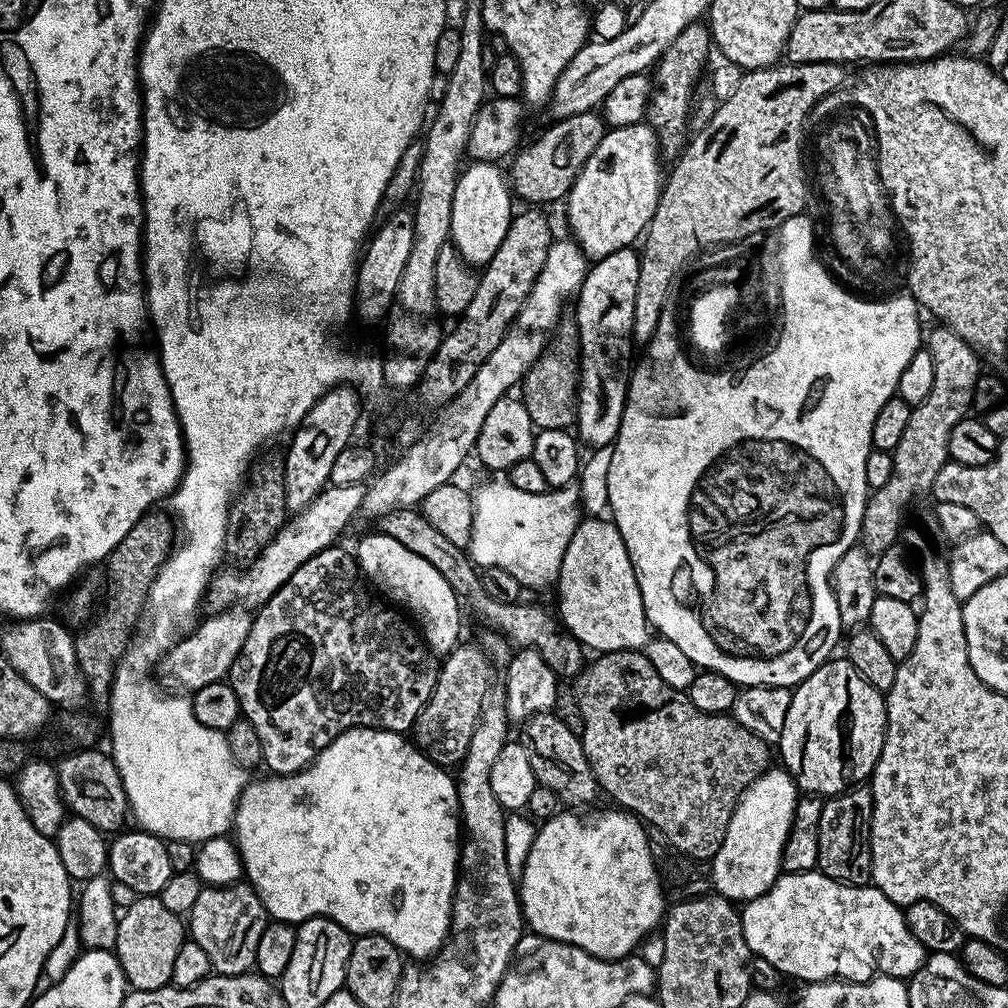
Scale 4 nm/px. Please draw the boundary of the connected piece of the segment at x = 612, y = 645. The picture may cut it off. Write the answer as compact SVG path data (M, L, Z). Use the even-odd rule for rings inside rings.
M608 518L581 519L567 543L554 591L558 594L556 612L561 624L587 649L602 654L622 649L644 650L658 676L670 687L687 690L690 682L694 682L698 669L686 654L682 654L682 650L678 650L678 646L660 636L650 642L652 630L636 572L615 521Z

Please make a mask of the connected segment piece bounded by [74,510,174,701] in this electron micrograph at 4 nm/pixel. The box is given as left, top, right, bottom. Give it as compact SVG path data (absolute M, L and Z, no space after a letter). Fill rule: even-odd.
M152 510L141 516L140 521L128 531L126 538L122 538L122 542L118 542L118 546L114 546L114 550L108 555L106 567L108 580L112 583L108 588L108 605L105 606L104 613L97 618L96 624L75 633L78 666L91 699L92 696L96 700L109 699L116 665L129 646L130 637L133 635L132 627L135 626L140 611L145 611L148 591L152 589L154 578L174 547L173 521L168 521L162 513L156 511Z

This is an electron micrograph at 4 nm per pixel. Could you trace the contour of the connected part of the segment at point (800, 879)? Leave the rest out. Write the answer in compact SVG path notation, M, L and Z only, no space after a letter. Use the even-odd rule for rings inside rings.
M819 870L811 872L784 872L773 882L770 890L766 890L766 894L749 900L743 905L740 912L740 921L742 922L742 934L746 938L746 946L753 957L761 956L770 967L777 968L782 975L793 976L796 980L804 980L803 983L805 985L820 984L823 980L834 980L837 978L853 982L872 980L876 976L911 978L924 965L926 959L926 949L922 946L922 942L918 942L918 938L914 938L914 934L910 934L910 930L906 926L901 905L895 904L890 898L886 898L886 894L882 894L882 890L878 890L874 886L859 888L853 884L839 884L830 878L826 878Z

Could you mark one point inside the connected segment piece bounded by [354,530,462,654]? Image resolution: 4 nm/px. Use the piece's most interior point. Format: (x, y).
(408, 580)

